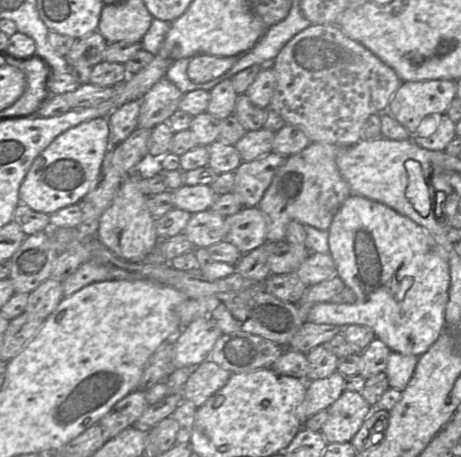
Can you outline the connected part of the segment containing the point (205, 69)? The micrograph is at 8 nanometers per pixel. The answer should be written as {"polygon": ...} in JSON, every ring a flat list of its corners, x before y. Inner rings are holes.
{"polygon":[[242,52,231,57,196,55,190,59,187,69,188,76,197,84,209,82,229,71,246,53]]}

